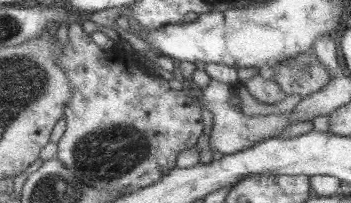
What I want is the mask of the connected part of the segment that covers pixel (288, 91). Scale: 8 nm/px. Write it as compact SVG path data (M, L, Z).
M312 50L288 58L272 69L272 79L286 96L299 94L301 98L305 98L331 80L326 68L316 59Z

